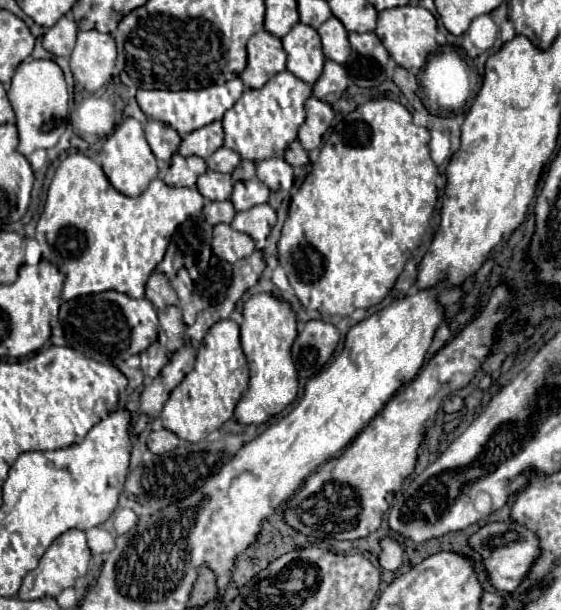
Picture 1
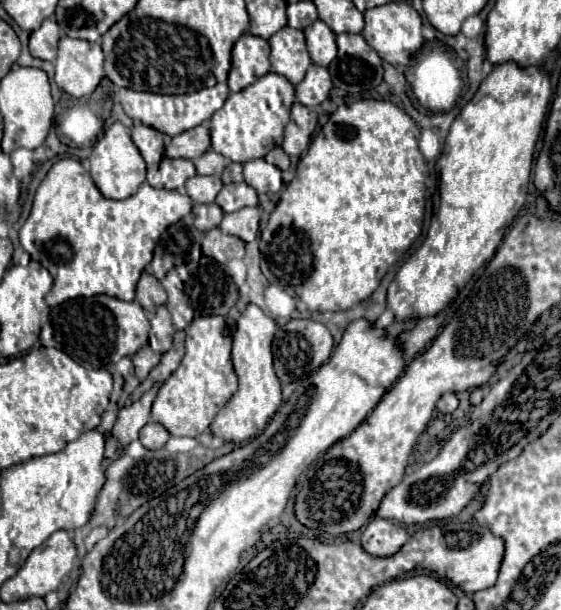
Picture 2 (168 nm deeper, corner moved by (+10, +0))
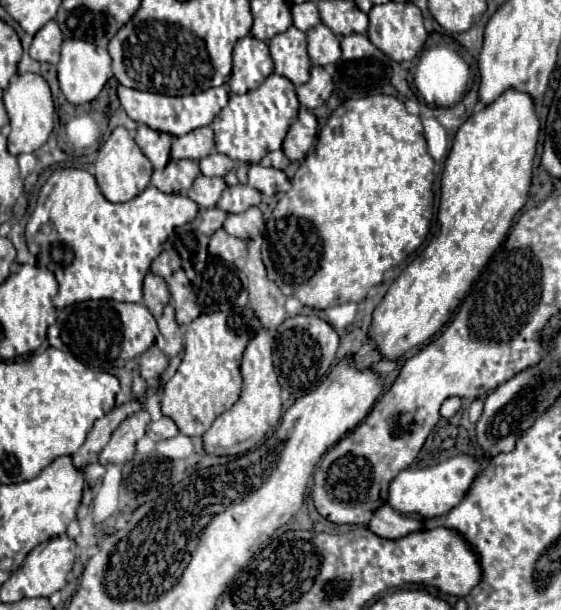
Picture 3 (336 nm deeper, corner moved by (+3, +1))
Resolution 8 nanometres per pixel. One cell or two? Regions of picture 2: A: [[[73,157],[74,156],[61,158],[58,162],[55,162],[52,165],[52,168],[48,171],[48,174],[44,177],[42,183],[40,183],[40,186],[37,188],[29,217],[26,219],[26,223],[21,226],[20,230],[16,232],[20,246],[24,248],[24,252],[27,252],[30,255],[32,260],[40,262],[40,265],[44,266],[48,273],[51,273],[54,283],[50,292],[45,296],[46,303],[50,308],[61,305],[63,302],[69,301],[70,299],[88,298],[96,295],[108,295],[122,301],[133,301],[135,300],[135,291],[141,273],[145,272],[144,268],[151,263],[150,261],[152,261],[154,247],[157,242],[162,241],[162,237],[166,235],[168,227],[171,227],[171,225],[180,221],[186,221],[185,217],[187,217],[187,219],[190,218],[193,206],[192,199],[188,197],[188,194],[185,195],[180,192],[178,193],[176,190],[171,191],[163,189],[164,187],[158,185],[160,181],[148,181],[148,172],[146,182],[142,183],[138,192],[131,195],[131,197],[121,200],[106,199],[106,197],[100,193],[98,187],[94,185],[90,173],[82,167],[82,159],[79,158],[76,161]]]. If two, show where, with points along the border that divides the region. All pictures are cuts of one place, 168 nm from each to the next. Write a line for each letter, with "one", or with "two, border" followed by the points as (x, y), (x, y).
A: one

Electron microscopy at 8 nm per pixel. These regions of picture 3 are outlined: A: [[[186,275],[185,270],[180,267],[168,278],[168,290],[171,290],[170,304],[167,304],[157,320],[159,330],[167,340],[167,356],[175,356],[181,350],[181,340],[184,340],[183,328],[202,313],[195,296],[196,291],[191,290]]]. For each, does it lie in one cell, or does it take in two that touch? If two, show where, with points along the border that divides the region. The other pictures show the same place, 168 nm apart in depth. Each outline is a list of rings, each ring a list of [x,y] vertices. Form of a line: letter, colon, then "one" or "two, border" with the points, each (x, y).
A: two, border (170, 304), (175, 312), (175, 320), (183, 327)

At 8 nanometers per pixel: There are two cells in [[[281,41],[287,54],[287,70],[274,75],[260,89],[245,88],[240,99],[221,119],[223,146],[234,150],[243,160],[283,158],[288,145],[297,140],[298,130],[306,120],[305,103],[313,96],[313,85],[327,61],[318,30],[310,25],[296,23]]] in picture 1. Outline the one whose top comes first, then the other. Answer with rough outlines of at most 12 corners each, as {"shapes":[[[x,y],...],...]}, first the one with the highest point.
{"shapes":[[[296,23],[281,41],[287,71],[313,86],[327,61],[318,30]],[[290,71],[245,88],[221,119],[223,146],[283,158],[313,96]]]}

